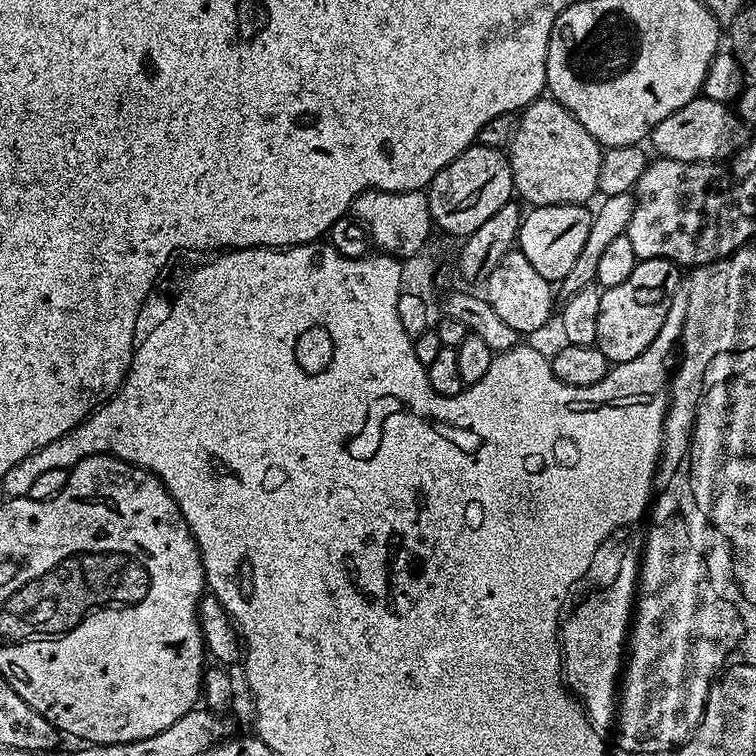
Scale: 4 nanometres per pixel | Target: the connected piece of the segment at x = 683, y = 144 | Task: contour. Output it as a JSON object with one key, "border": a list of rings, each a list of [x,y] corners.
{"border":[[[701,94],[686,102],[682,110],[674,110],[670,118],[662,118],[662,122],[658,122],[652,131],[650,144],[656,147],[657,157],[687,164],[710,164],[723,161],[741,147],[740,131],[740,117],[729,105],[714,102]]]}

